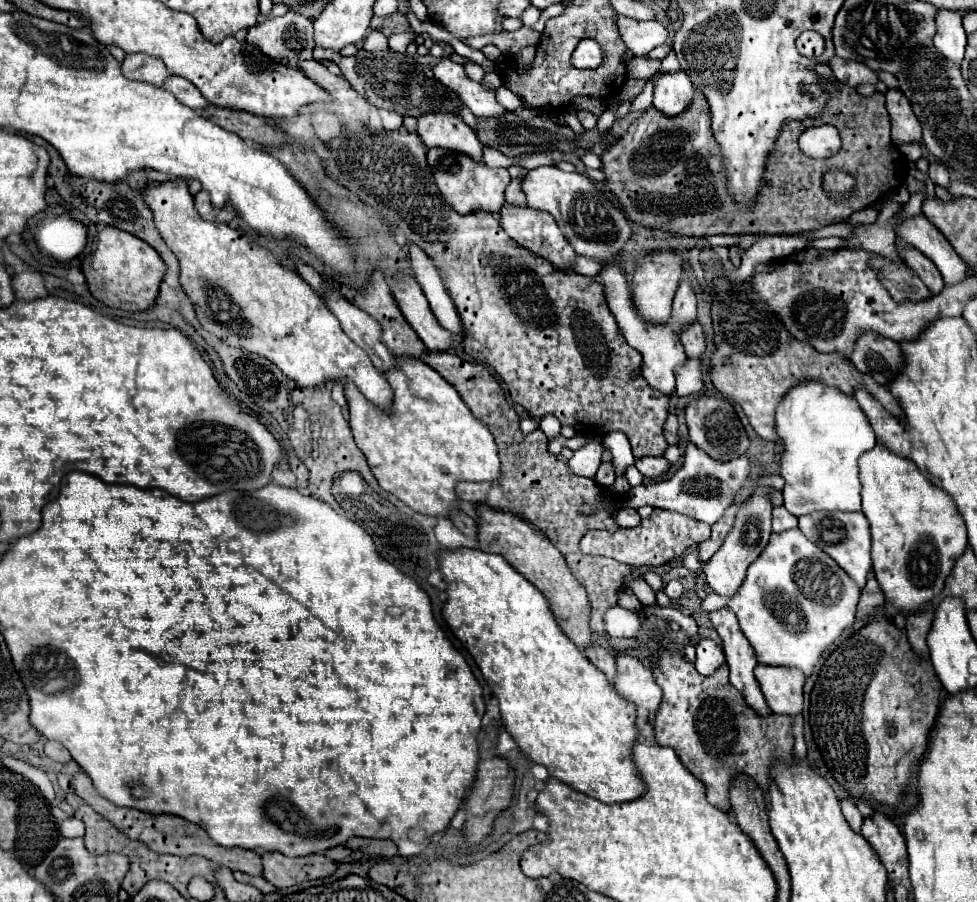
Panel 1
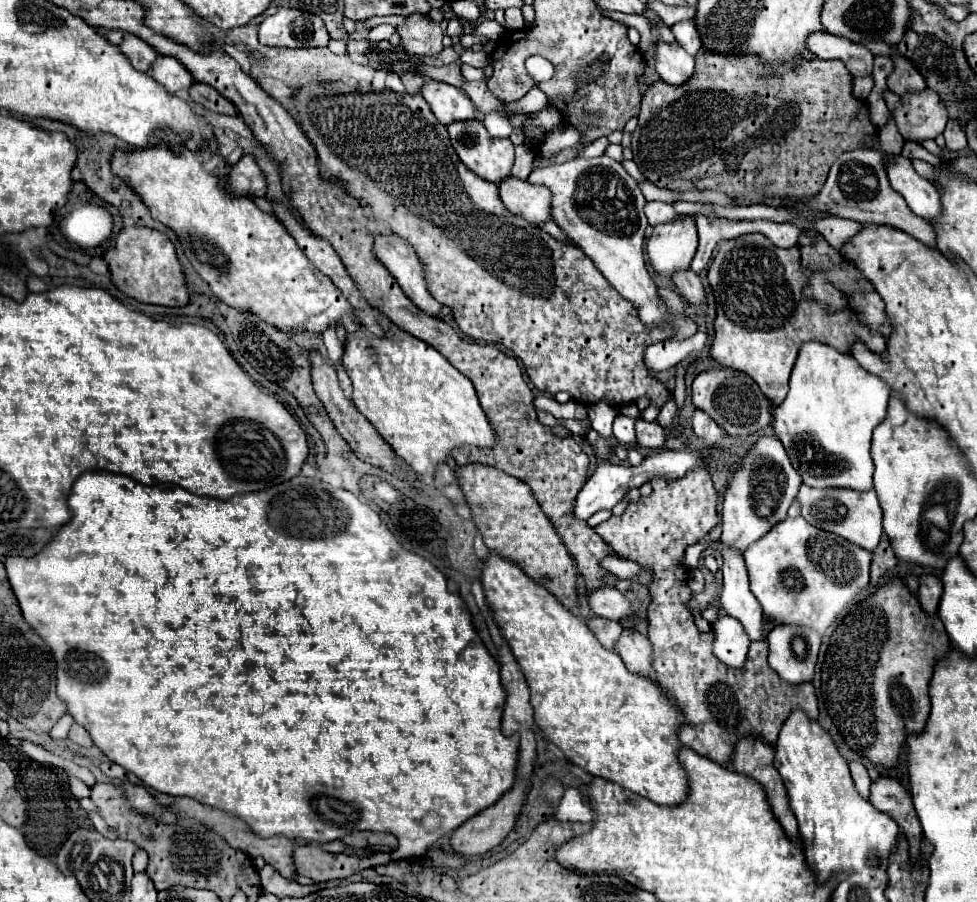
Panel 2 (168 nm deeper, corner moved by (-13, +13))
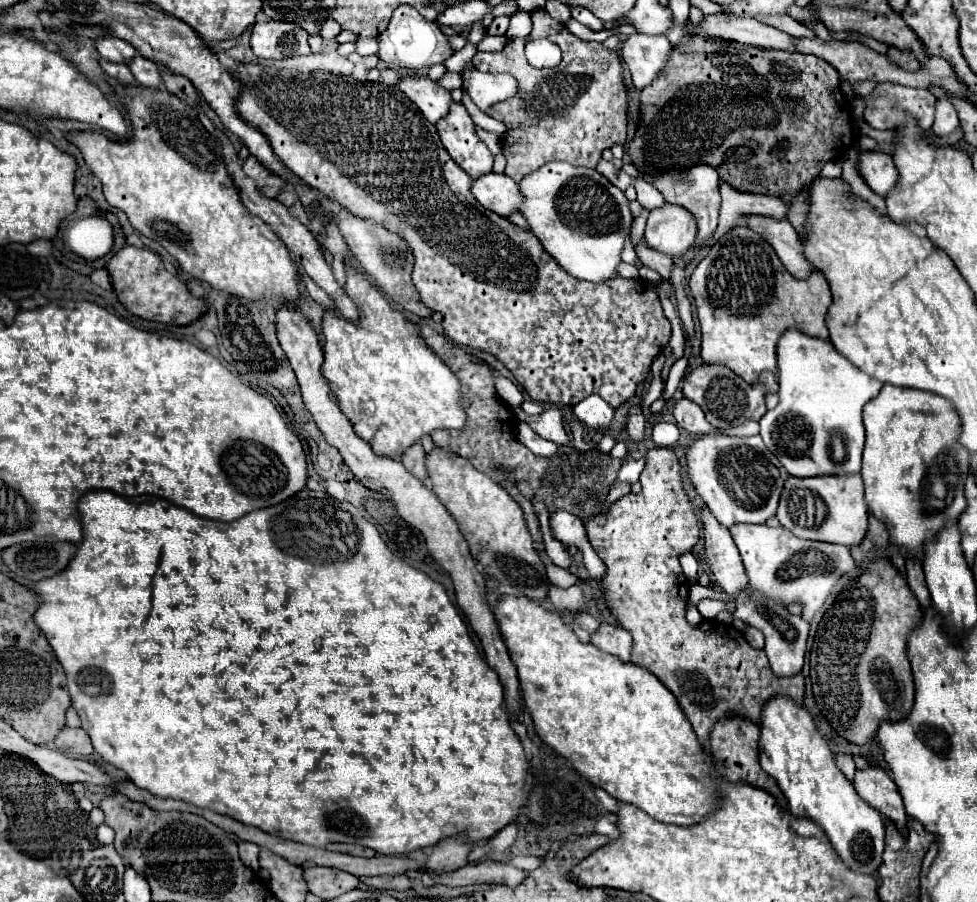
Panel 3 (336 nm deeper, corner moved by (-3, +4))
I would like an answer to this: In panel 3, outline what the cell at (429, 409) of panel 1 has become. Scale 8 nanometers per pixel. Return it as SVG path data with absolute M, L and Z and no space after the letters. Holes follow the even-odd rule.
M347 266L345 292L359 308L359 326L351 324L335 310L323 314L323 376L329 380L331 392L339 400L339 408L351 420L355 432L371 444L377 456L401 458L405 450L415 442L421 442L421 438L433 430L463 430L467 416L461 406L461 384L457 376L423 344L417 328L401 312L393 310L381 292L351 266Z

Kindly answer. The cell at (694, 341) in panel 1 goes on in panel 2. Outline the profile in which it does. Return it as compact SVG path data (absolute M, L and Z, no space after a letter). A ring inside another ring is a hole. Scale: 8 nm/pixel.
M679 269L673 273L673 283L677 285L677 291L681 293L681 297L691 303L691 305L701 305L705 303L705 291L703 285L699 281L699 275L693 273L691 269Z

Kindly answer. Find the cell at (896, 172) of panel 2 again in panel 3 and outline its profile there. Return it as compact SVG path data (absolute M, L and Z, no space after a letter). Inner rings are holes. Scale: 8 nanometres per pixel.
M859 150L859 172L871 190L879 196L889 196L889 192L899 182L899 172L887 152L861 152Z

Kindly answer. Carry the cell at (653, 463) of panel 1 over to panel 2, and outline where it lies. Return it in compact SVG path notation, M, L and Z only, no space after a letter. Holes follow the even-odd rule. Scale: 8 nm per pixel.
M637 419L635 431L637 431L637 443L639 443L641 447L659 449L659 447L663 447L663 443L665 443L665 429L663 429L657 421Z

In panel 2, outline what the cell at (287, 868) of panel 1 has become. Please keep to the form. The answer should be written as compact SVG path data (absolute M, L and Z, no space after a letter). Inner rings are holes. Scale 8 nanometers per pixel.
M305 845L295 849L297 873L313 879L315 883L345 879L361 869L375 867L387 861L389 861L389 853L383 853L383 851L377 851L373 859L355 859L343 853L337 853L337 855L325 853L319 845Z

